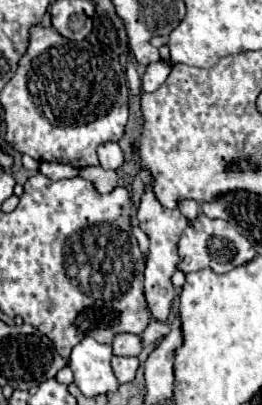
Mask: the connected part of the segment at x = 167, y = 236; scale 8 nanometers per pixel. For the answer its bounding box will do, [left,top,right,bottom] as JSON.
[137,191,189,323]

